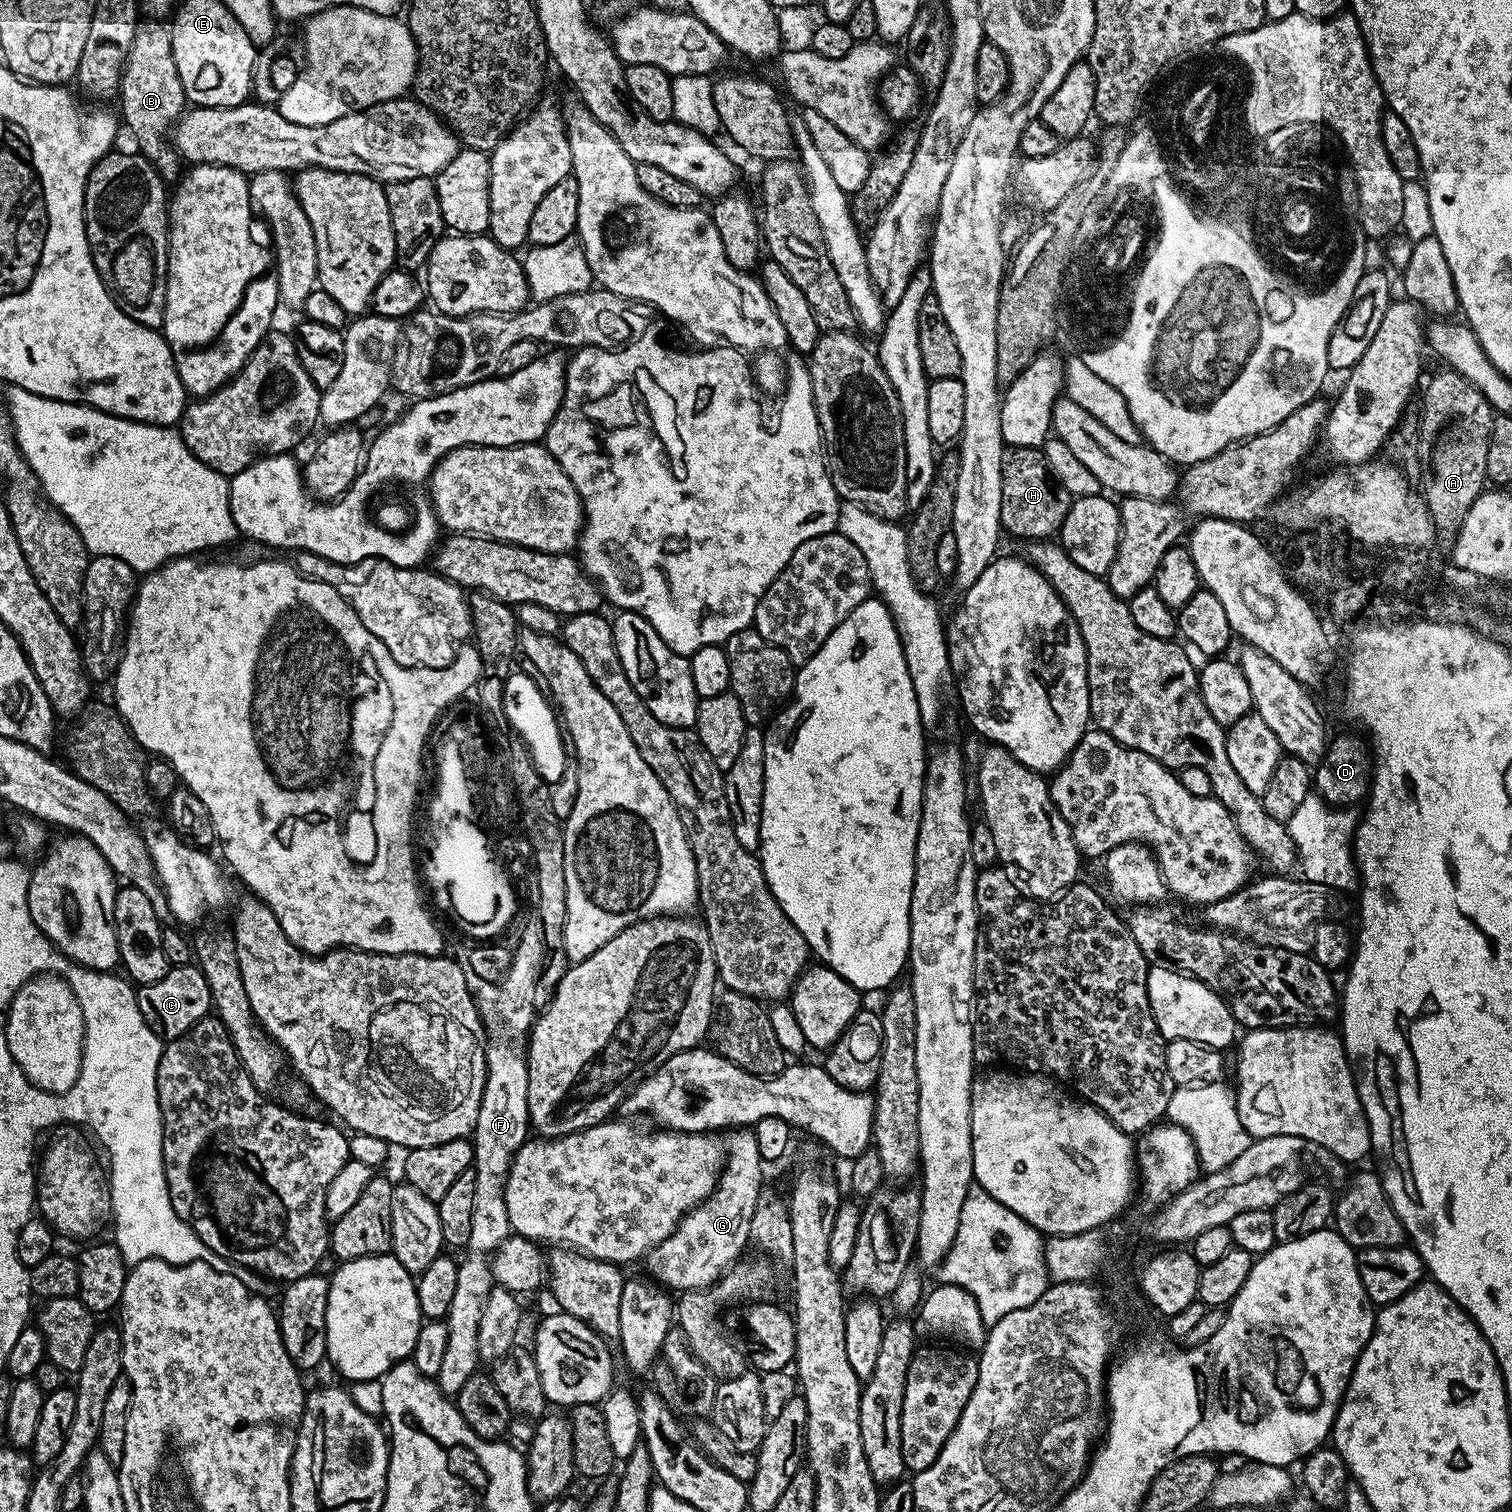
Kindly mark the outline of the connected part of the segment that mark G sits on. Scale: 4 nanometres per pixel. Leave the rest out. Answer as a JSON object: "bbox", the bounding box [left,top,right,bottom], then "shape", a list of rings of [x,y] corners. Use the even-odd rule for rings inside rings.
{"bbox":[646,1130,766,1292],"shape":[[[732,1130],[727,1133],[727,1136],[724,1170],[720,1173],[720,1181],[716,1183],[716,1189],[701,1204],[697,1204],[695,1208],[691,1208],[685,1214],[678,1222],[676,1229],[670,1234],[670,1238],[666,1238],[657,1248],[651,1248],[648,1251],[646,1257],[650,1274],[648,1276],[669,1289],[676,1288],[675,1290],[680,1292],[689,1292],[699,1288],[708,1288],[715,1280],[724,1275],[724,1271],[729,1266],[745,1255],[744,1247],[749,1247],[754,1206],[758,1206],[758,1194],[766,1184],[766,1180],[764,1180],[765,1165],[758,1154],[755,1131]]]}

